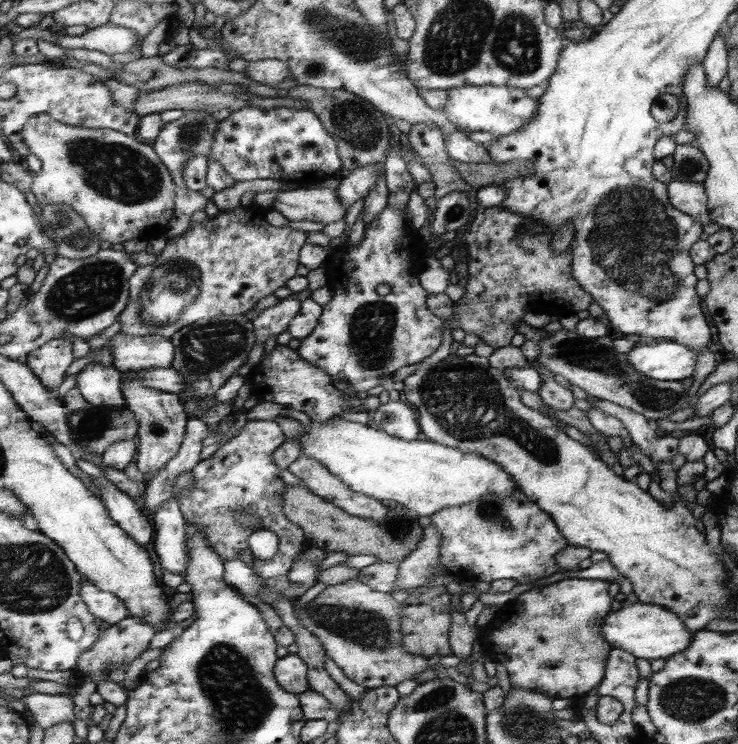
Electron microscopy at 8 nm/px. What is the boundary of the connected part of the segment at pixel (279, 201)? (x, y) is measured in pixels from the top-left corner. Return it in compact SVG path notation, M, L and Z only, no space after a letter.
M284 188L278 191L272 210L290 221L313 221L325 225L344 220L346 209L339 194L330 188Z

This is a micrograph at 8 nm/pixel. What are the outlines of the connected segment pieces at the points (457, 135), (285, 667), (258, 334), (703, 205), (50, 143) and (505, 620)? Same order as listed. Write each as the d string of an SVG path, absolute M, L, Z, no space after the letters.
M460 129L449 132L444 136L446 152L451 159L468 165L481 164L488 161L487 149L474 143L465 131Z
M289 654L275 664L274 677L278 686L285 692L300 695L310 689L308 684L308 666L302 658Z
M296 294L288 296L286 299L272 307L262 310L262 312L254 317L251 321L255 330L255 343L262 342L270 336L277 336L291 324L291 320L301 311L301 302Z
M672 180L668 184L668 196L671 204L681 212L687 213L704 226L712 223L708 213L706 190L700 182L680 182Z
M46 113L32 115L24 125L22 136L23 144L42 161L42 169L35 174L29 191L37 207L58 203L70 205L93 234L111 243L123 243L138 238L148 228L168 224L170 208L175 206L176 184L151 145L109 128L68 126Z
M567 578L550 585L534 586L499 608L498 615L488 626L481 628L482 653L487 660L503 664L511 687L528 688L556 699L584 697L594 691L604 679L604 665L612 650L600 634L602 622L608 617L612 596L605 580Z

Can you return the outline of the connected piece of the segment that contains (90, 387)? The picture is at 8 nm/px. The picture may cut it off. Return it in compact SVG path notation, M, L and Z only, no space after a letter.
M96 361L89 363L77 374L75 386L90 404L115 409L126 407L121 372L112 365Z

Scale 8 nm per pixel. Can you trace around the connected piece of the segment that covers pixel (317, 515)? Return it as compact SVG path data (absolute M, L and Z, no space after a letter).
M287 484L283 490L283 508L287 517L304 531L309 546L328 552L346 552L349 556L370 554L380 561L403 561L423 537L423 527L418 523L419 515L412 509L396 507L389 509L383 523L377 525L372 519L349 515L345 510L310 492L300 484Z

